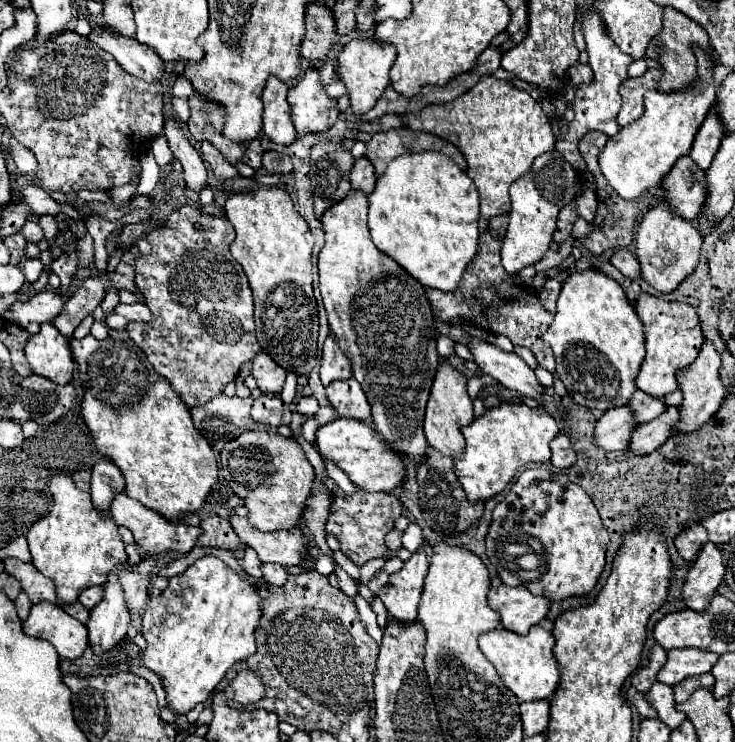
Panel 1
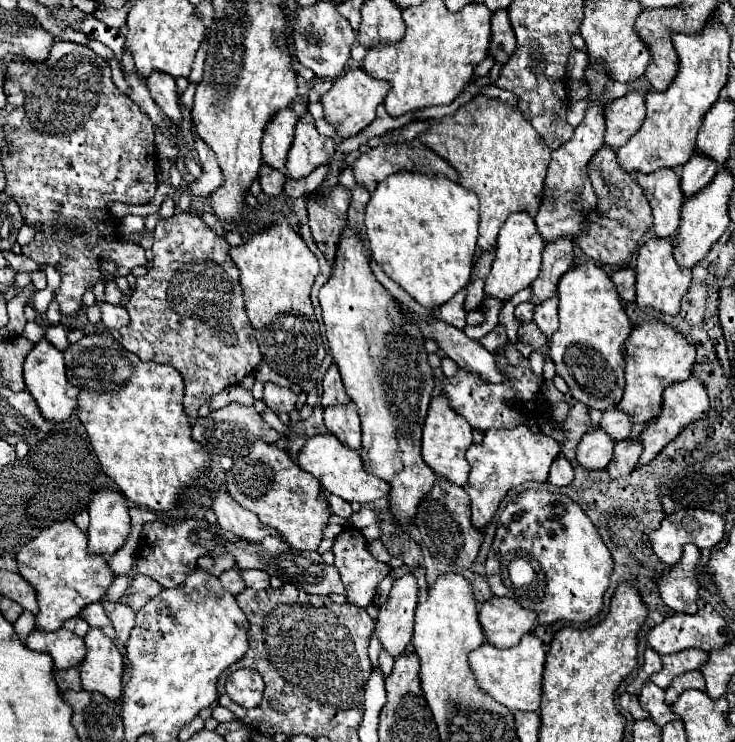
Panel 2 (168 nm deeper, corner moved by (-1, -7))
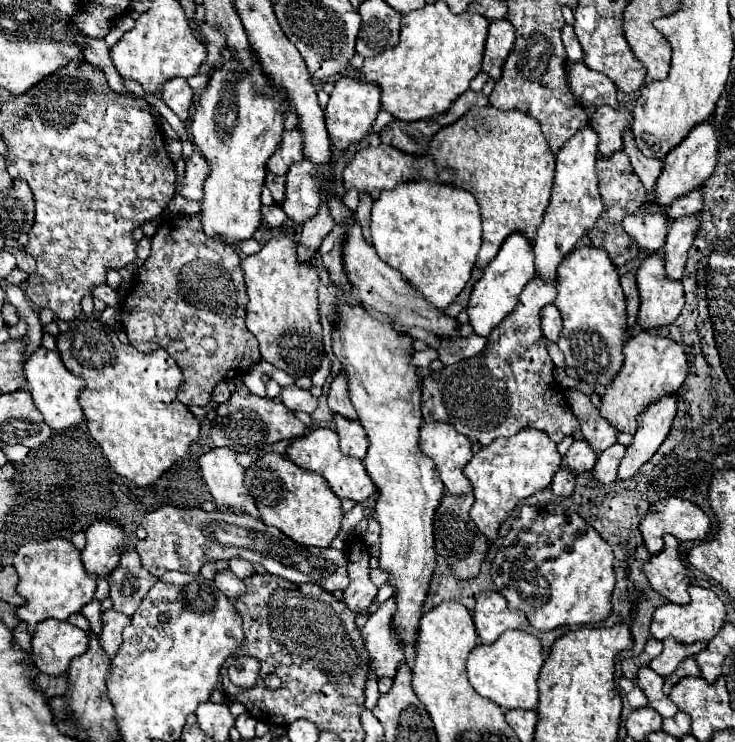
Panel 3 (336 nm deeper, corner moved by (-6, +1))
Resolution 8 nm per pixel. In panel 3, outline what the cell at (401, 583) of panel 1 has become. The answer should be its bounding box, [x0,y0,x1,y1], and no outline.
[362,598,404,680]

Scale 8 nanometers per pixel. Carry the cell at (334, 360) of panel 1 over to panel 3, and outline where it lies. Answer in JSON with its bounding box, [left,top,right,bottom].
[328,374,358,420]

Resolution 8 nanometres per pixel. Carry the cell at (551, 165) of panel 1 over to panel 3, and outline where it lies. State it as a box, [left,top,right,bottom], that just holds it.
[466,232,534,336]

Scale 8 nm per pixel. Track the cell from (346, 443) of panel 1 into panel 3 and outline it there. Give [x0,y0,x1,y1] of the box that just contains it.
[286,428,376,502]

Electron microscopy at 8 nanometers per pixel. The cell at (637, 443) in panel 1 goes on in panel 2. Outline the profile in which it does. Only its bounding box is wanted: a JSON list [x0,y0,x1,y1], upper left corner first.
[607,438,643,478]

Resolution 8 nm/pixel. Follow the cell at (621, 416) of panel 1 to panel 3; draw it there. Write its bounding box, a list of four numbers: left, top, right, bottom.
[562,440,598,474]

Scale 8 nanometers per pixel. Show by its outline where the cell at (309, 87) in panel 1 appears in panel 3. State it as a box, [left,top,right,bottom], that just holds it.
[282,160,322,224]

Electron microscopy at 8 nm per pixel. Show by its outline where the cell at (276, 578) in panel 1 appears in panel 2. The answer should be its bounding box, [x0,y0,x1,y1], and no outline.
[243,570,271,590]

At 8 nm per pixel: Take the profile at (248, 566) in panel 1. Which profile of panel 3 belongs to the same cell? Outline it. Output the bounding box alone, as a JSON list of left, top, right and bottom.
[214,570,246,598]

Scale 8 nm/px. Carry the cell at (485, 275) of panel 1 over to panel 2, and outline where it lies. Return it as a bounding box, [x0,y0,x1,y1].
[517,322,549,358]

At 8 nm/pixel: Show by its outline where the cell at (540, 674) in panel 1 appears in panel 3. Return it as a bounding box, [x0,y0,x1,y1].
[466,630,544,710]

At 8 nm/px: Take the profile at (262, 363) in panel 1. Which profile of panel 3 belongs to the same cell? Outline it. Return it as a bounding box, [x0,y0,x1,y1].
[280,384,318,414]

